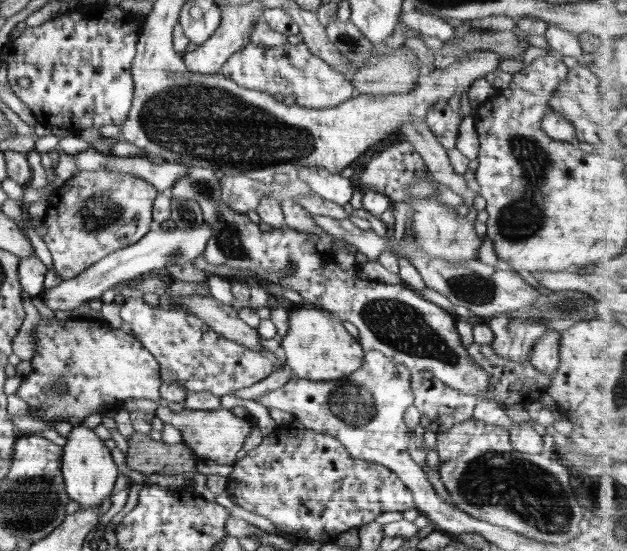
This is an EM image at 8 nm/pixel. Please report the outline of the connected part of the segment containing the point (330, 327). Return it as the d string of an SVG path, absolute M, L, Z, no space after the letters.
M303 305L290 310L289 331L282 338L281 346L285 350L285 365L297 378L313 382L345 378L363 364L364 350L360 342L342 323L333 322L315 306Z

